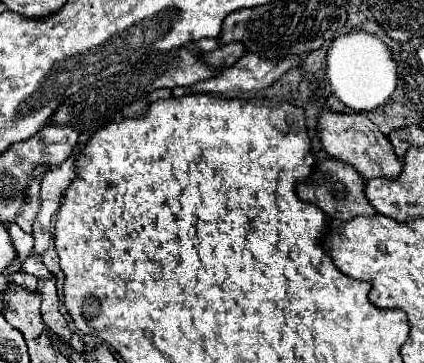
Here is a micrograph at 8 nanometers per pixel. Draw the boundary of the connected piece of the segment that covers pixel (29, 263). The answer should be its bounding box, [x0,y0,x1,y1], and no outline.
[22,256,52,280]

